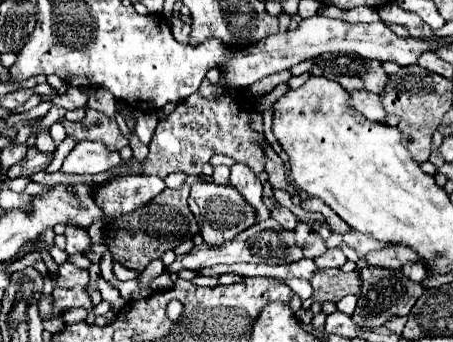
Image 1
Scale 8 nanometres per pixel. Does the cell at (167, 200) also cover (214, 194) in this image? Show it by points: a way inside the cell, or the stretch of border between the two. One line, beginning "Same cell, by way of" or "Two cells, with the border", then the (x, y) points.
Two cells, with the border (191, 187), (189, 192), (188, 205), (190, 206), (190, 209), (193, 211), (196, 221), (198, 222), (199, 232)

